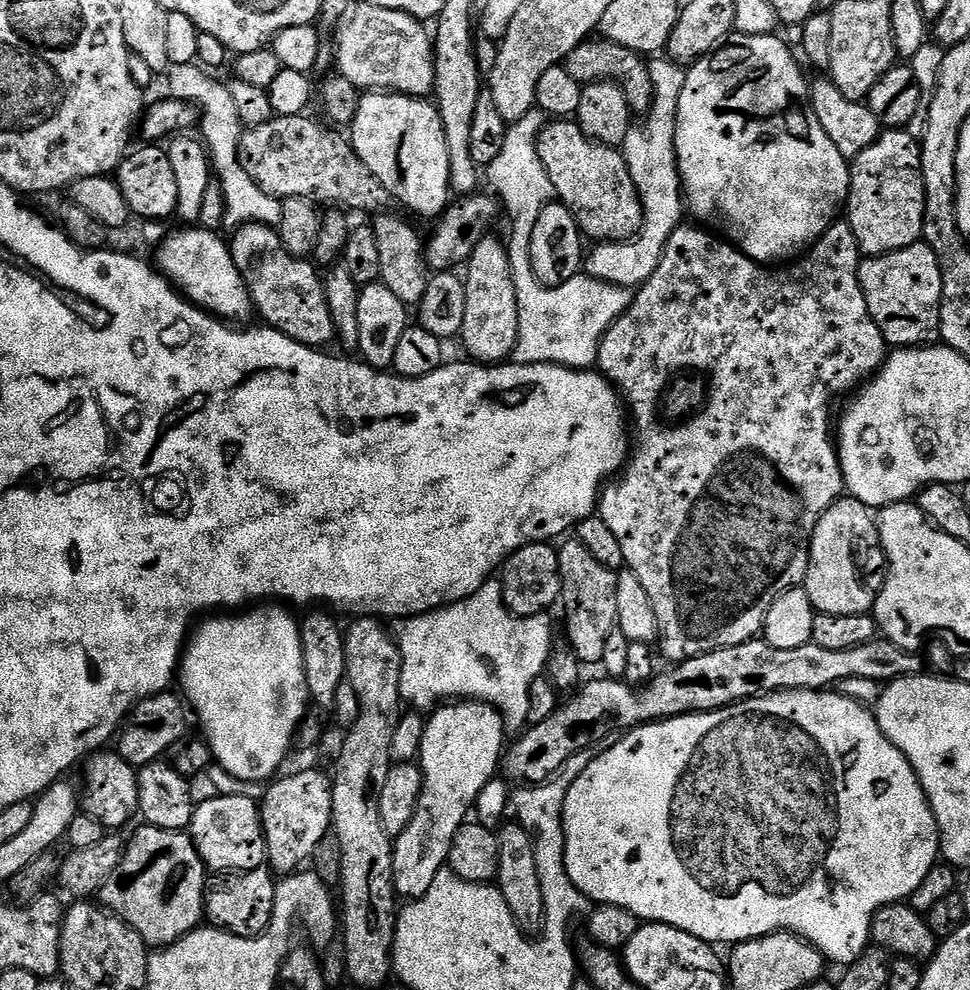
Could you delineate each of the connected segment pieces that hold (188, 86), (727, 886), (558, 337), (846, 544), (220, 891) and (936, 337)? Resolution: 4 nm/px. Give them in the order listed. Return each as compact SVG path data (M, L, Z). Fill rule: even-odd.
M196 62L171 65L166 73L167 95L174 100L187 100L202 110L198 132L201 132L199 135L207 147L218 188L220 184L220 192L224 195L224 220L229 224L229 229L235 230L242 224L279 225L282 218L281 201L261 190L254 178L250 178L250 174L246 174L246 170L240 165L242 125L238 109L234 107L234 98L230 98L227 83L219 84L212 76L215 75Z
M839 690L769 692L762 696L756 696L753 700L744 700L741 704L732 704L728 708L719 708L713 712L694 712L691 716L670 716L651 724L642 724L639 728L623 733L619 739L612 743L609 743L603 749L605 752L601 756L597 755L593 758L590 764L586 766L584 773L578 775L577 781L570 786L570 790L564 799L564 841L566 842L564 861L566 862L566 874L570 874L570 882L574 882L576 889L583 896L588 897L593 905L613 904L614 906L622 906L634 913L641 921L669 924L678 930L686 930L686 934L694 934L694 938L713 946L721 946L720 944L735 946L741 940L756 940L759 936L770 935L771 932L795 932L797 936L802 936L805 940L811 942L824 955L825 961L832 963L833 960L834 963L840 964L839 966L847 966L853 964L859 956L868 951L872 938L872 923L876 917L876 912L885 908L887 904L898 904L911 898L914 890L918 890L918 886L922 886L926 874L930 874L932 867L941 859L938 822L934 818L934 810L930 810L930 802L918 782L916 772L910 766L906 754L902 754L902 750L898 750L898 746L894 746L894 742L890 742L890 738L886 738L886 734L882 734L875 715L865 705L844 696Z
M656 58L649 63L650 78L654 86L652 106L643 117L644 125L633 126L626 134L622 151L624 161L630 170L630 178L634 178L634 186L640 195L644 211L644 225L633 240L613 240L600 242L596 248L587 253L586 272L581 272L570 281L557 288L547 288L534 274L530 262L530 239L535 223L542 210L555 199L556 191L553 183L542 166L537 152L537 138L546 123L544 114L533 110L518 122L509 125L506 143L494 162L486 166L486 180L492 184L495 195L499 198L506 220L510 222L510 236L506 238L510 270L514 274L514 290L518 294L518 342L511 359L517 364L565 364L568 368L591 369L599 361L600 344L606 330L632 304L633 293L616 284L629 284L635 290L644 284L658 270L658 262L662 262L662 254L666 250L666 242L670 242L670 234L681 227L683 216L686 216L686 197L680 182L680 165L676 163L676 115L678 114L678 98L682 94L682 86L688 77L685 65L676 64L667 58Z
M841 498L822 514L812 535L808 577L802 587L810 594L810 602L817 613L869 615L874 608L874 592L864 585L860 564L856 561L856 547L863 536L874 532L874 512L862 502Z
M267 867L255 868L249 872L218 872L207 877L204 885L204 914L207 923L213 928L233 932L235 936L255 938L272 925L274 898L278 880Z
M923 242L860 262L860 285L870 318L882 330L885 345L897 348L932 346L940 340L942 270L934 250Z

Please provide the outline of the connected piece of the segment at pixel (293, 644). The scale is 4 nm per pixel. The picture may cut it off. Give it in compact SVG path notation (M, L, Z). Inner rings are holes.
M256 606L239 614L213 615L208 618L213 620L205 619L205 624L191 633L182 652L183 691L195 719L196 716L200 719L199 731L208 741L213 761L221 764L227 775L239 780L271 781L281 771L279 768L283 766L288 751L294 748L300 723L310 712L300 625L297 617L292 617L287 611L291 612L284 606Z

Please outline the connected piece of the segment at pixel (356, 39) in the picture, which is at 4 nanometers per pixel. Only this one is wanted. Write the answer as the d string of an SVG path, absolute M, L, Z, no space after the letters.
M367 2L353 3L338 25L340 37L334 40L334 64L339 75L350 78L361 90L379 90L402 96L428 98L436 87L434 74L434 40L421 21L398 10L386 10L382 6L370 6Z

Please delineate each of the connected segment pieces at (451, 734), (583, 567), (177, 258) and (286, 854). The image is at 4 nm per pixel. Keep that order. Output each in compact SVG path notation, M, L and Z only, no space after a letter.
M461 699L459 702L448 702L437 707L427 717L418 757L422 777L420 797L412 821L404 832L395 837L392 846L397 897L407 898L409 901L421 900L430 890L430 886L434 886L434 878L447 865L454 834L458 834L458 830L475 809L478 794L482 794L482 786L489 784L501 767L506 751L504 736L506 737L504 718L498 709L493 704L485 704L478 700Z
M568 538L563 541L564 545L558 548L558 566L562 574L562 608L564 604L564 628L568 631L568 642L570 650L580 659L581 665L594 666L600 664L602 654L606 651L606 641L609 640L610 634L617 631L616 619L618 618L618 575L610 571L582 542L575 538Z
M184 226L181 232L169 231L155 249L155 267L184 299L225 322L240 322L253 315L252 299L246 282L234 266L232 249L220 236L200 226Z
M316 768L283 776L265 787L264 798L259 801L260 821L264 827L267 867L276 874L292 874L303 865L300 864L303 860L304 863L311 861L314 846L322 842L332 827L333 781L329 777L327 780Z

